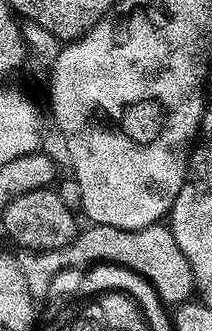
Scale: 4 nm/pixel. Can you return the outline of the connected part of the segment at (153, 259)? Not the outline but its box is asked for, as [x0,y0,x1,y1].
[22,223,196,306]

